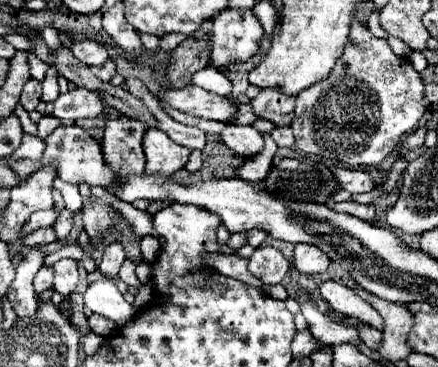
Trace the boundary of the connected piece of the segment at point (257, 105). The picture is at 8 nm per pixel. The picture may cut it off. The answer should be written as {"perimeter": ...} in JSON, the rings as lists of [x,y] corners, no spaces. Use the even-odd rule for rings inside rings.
{"perimeter":[[[262,89],[256,99],[252,99],[252,109],[258,117],[270,119],[274,125],[290,125],[294,117],[294,97],[282,93],[280,89]]]}

